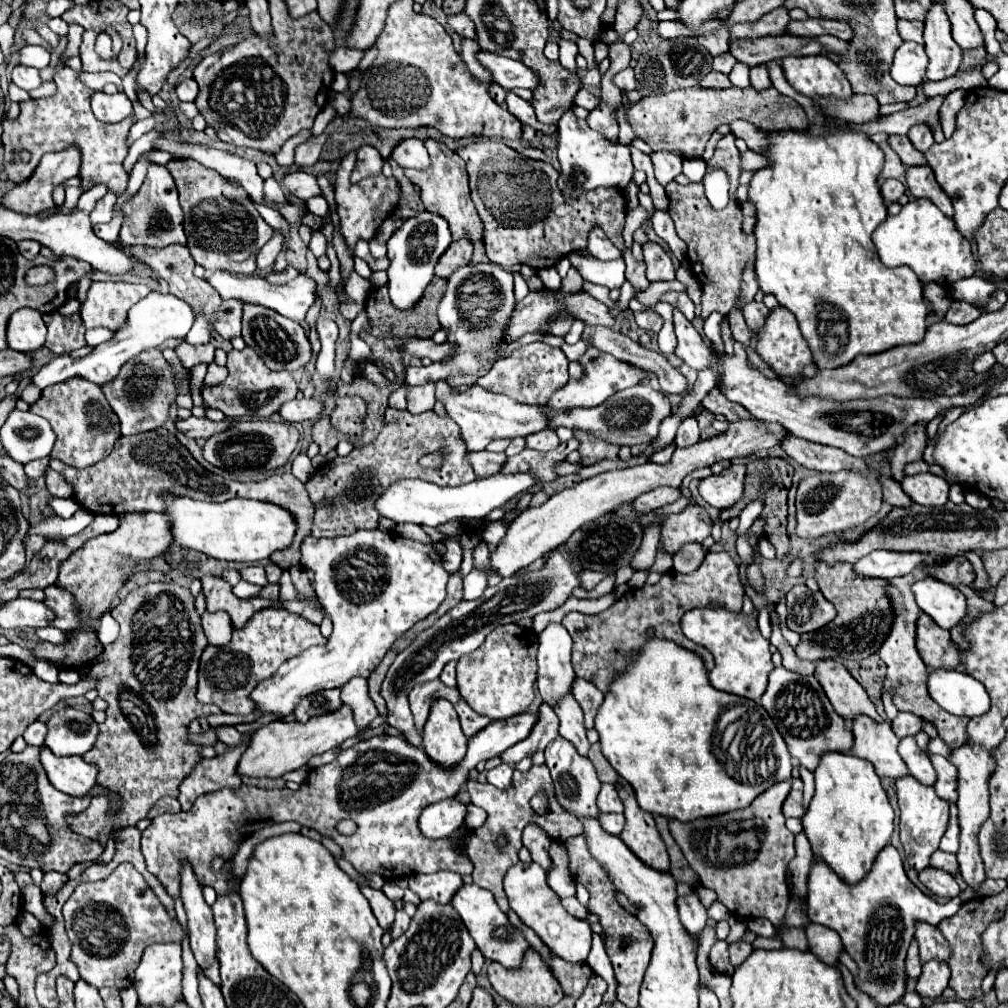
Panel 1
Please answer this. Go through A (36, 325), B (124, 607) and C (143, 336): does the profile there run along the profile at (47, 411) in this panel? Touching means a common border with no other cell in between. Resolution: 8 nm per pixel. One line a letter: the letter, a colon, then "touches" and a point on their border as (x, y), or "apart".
A: apart
B: apart
C: touches (70, 378)

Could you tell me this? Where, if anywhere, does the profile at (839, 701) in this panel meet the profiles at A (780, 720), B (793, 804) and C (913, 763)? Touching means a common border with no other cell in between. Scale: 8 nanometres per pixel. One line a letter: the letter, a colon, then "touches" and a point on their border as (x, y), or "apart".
A: touches (829, 700)
B: apart
C: apart

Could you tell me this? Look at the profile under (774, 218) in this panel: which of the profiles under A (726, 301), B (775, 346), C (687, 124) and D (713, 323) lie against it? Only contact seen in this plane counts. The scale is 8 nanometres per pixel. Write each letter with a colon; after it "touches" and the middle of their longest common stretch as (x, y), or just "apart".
A: touches (755, 246)
B: touches (800, 330)
C: touches (790, 128)
D: apart

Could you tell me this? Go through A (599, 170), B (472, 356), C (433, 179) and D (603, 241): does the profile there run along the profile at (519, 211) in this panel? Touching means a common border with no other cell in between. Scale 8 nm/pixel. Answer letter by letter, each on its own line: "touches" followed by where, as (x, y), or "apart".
A: touches (583, 191)
B: touches (500, 265)
C: touches (469, 192)
D: touches (606, 236)

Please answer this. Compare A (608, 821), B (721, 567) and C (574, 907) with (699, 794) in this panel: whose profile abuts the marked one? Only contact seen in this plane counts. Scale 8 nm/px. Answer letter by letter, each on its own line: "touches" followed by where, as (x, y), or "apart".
A: apart
B: touches (685, 647)
C: apart

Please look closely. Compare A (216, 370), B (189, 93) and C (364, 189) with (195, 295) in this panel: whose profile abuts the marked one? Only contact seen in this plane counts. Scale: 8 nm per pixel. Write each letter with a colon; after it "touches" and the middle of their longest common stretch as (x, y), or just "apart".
A: apart
B: apart
C: apart

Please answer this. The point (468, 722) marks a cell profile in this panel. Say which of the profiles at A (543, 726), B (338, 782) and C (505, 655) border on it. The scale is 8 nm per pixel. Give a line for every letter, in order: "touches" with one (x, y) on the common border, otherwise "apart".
A: apart
B: touches (480, 730)
C: touches (474, 710)

